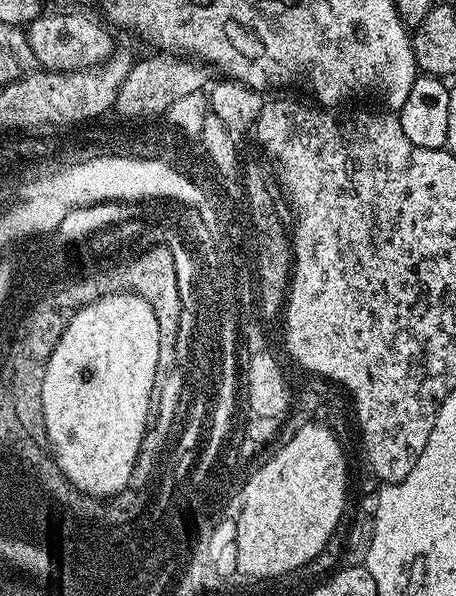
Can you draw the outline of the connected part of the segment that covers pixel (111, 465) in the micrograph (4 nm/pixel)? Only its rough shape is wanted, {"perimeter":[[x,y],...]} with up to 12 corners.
{"perimeter":[[111,292],[51,354],[43,414],[91,494],[129,476],[156,310]]}

